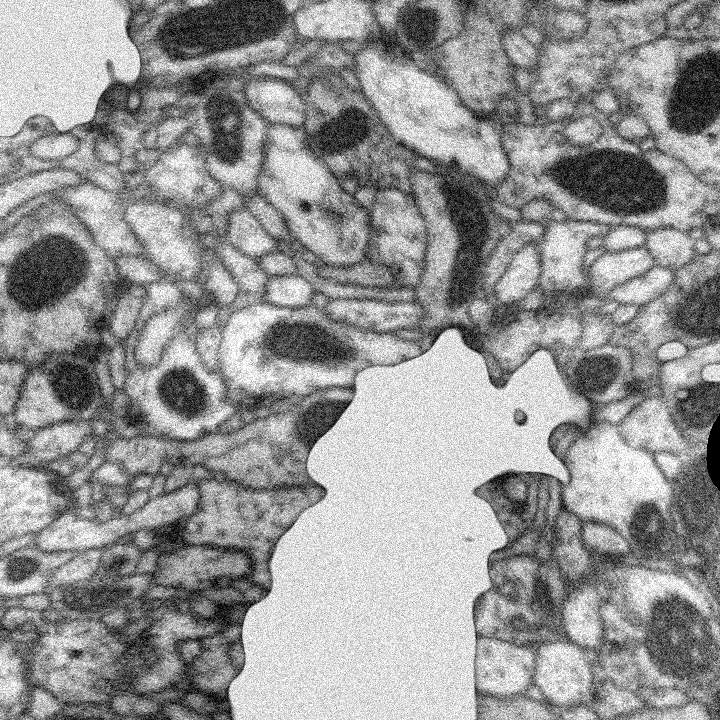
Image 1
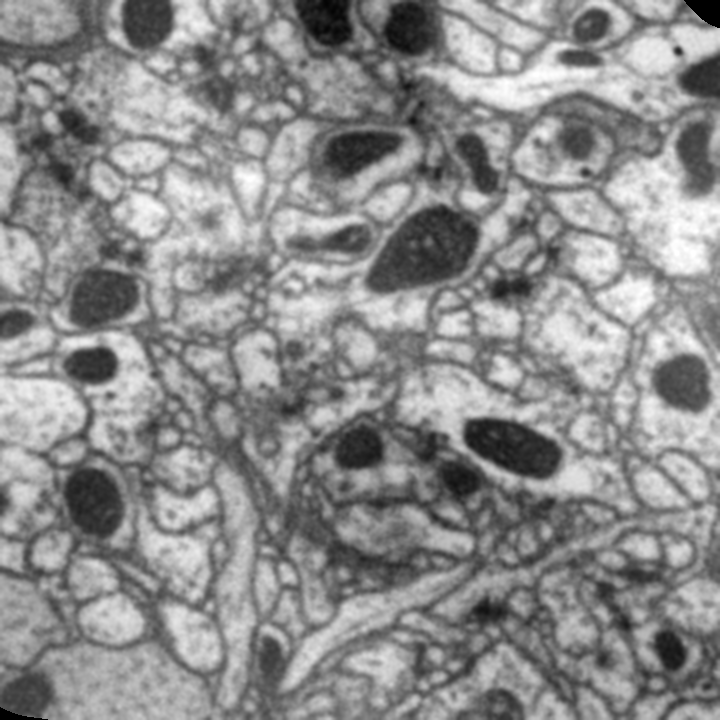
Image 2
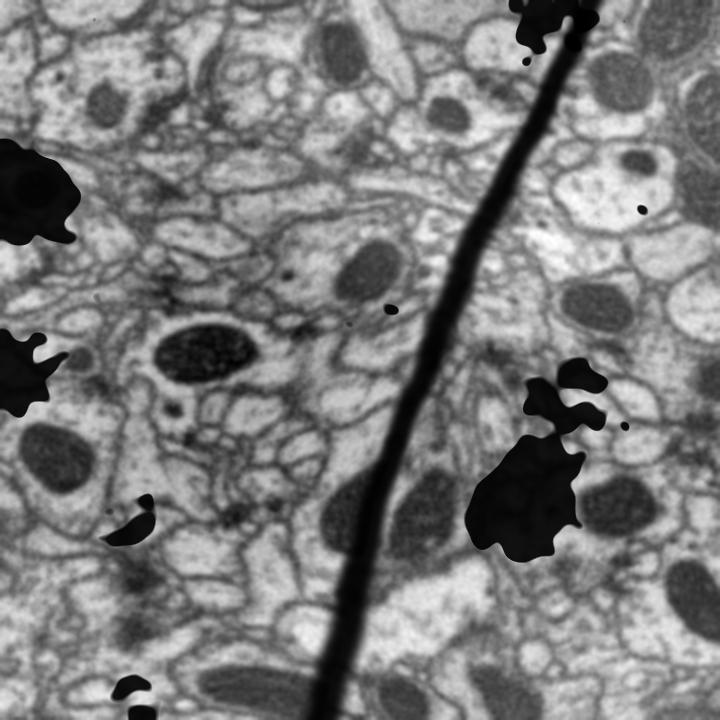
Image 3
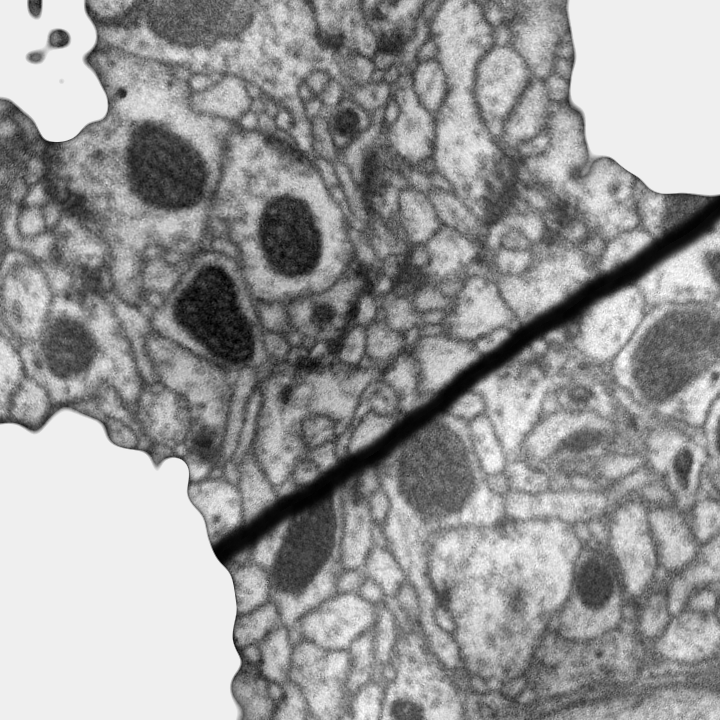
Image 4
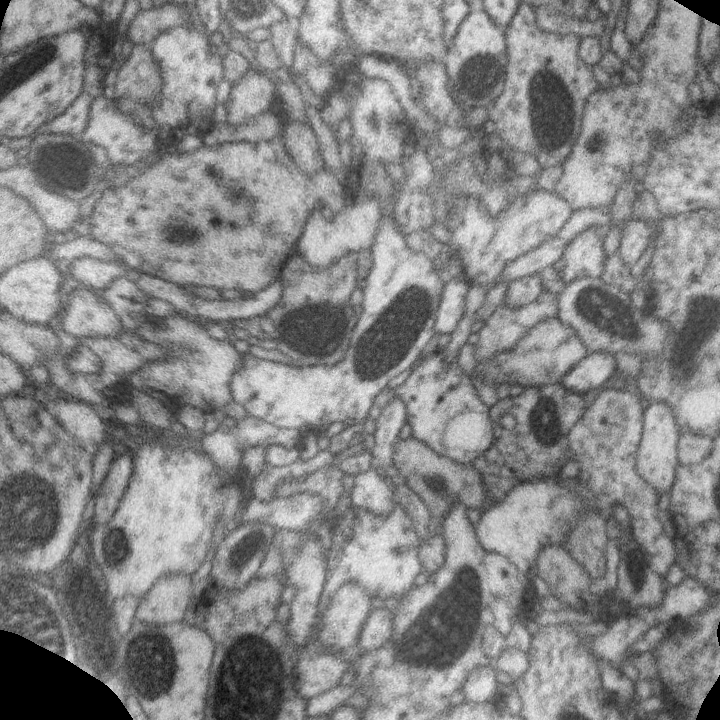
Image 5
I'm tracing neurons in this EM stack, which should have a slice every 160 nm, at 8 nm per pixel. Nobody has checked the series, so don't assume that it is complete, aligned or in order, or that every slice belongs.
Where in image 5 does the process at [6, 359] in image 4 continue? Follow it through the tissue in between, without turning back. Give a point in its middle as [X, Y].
[27, 293]

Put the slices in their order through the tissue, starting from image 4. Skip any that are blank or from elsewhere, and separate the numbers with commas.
4, 2, 3, 1, 5

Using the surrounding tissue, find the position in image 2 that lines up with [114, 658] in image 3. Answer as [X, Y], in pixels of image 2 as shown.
[701, 188]

